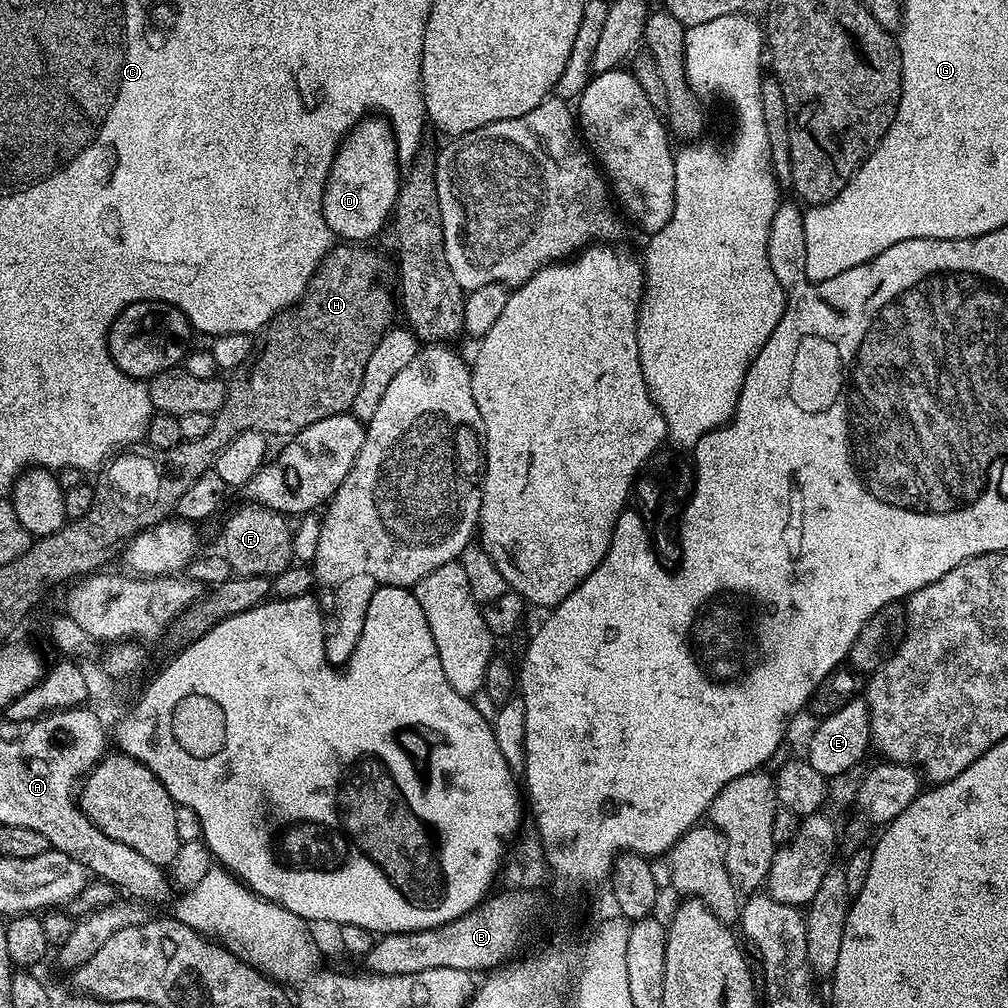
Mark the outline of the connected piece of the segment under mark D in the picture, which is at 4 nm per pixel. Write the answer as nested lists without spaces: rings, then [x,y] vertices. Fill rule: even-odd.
[[[372,114],[360,121],[360,123],[353,126],[352,131],[340,141],[340,148],[336,152],[336,157],[332,163],[332,169],[328,175],[328,181],[324,187],[322,194],[322,214],[326,218],[326,224],[330,226],[333,237],[342,239],[344,242],[368,242],[371,236],[376,236],[384,228],[384,223],[389,223],[390,217],[393,215],[396,206],[396,195],[400,193],[400,186],[402,183],[402,165],[396,159],[396,133],[392,131],[392,125],[388,123],[387,119],[381,118],[379,115]]]

